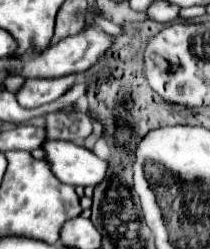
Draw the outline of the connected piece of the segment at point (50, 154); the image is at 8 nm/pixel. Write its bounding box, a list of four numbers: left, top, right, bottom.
[43,141,109,187]

